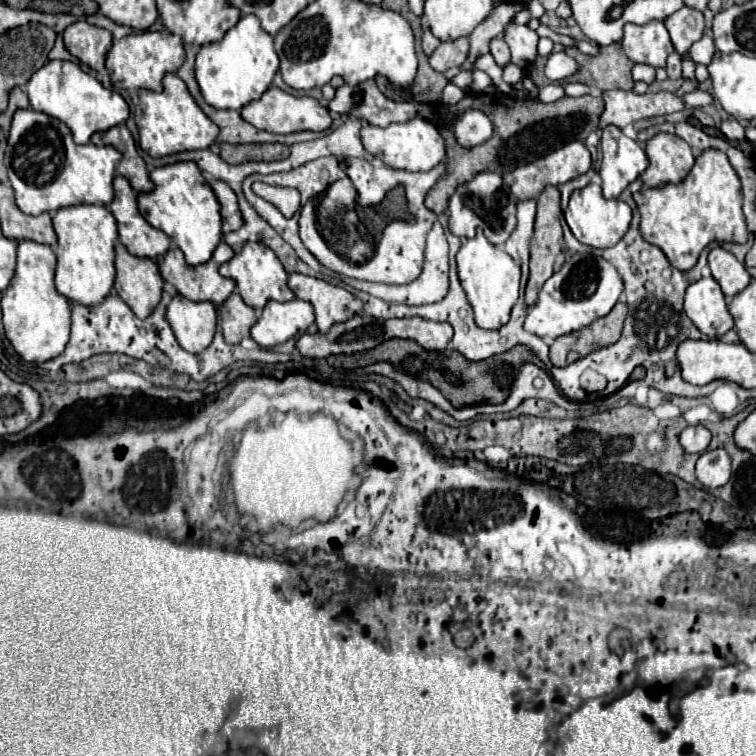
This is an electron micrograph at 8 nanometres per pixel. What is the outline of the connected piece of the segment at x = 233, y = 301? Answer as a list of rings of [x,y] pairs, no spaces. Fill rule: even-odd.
[[[235,291],[219,307],[219,319],[221,319],[225,341],[237,345],[243,337],[249,337],[249,327],[257,321],[257,315],[253,307],[249,307]]]

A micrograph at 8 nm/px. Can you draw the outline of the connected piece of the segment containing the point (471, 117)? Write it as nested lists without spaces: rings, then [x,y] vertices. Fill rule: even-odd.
[[[467,109],[463,115],[457,117],[453,131],[455,131],[455,139],[461,147],[477,147],[491,137],[493,125],[483,111]]]

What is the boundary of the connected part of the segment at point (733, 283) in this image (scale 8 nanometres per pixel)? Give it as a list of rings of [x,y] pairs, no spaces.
[[[723,247],[711,249],[709,269],[711,269],[713,277],[719,281],[727,299],[741,293],[751,283],[751,275],[747,273],[747,269],[737,261],[737,257],[733,253],[729,253]]]

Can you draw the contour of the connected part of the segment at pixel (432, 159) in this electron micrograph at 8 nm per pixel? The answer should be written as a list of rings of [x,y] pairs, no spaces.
[[[413,117],[405,123],[391,123],[387,127],[375,127],[365,123],[361,129],[361,141],[371,155],[379,157],[387,167],[393,169],[429,171],[445,161],[445,143],[439,129],[421,117]]]

